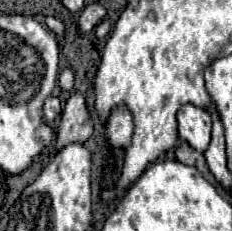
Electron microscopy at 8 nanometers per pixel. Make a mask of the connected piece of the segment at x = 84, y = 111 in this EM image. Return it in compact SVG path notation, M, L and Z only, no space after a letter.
M73 94L67 100L67 106L61 116L61 126L57 132L57 142L53 152L67 146L69 142L85 142L93 134L93 118L87 108L87 100L83 94Z

